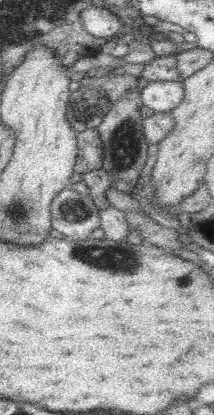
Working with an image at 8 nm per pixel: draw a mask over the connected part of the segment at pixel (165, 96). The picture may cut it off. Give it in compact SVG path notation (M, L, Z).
M148 82L139 91L142 105L155 113L169 112L183 99L183 87L180 82Z

